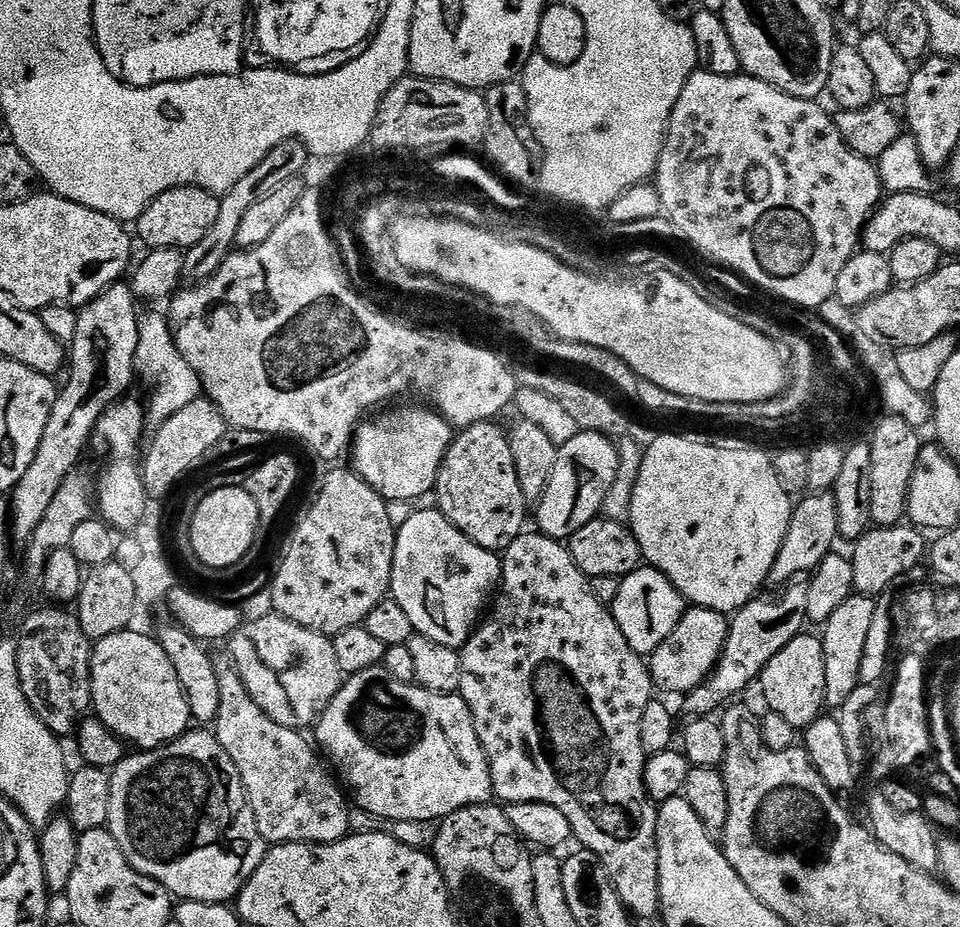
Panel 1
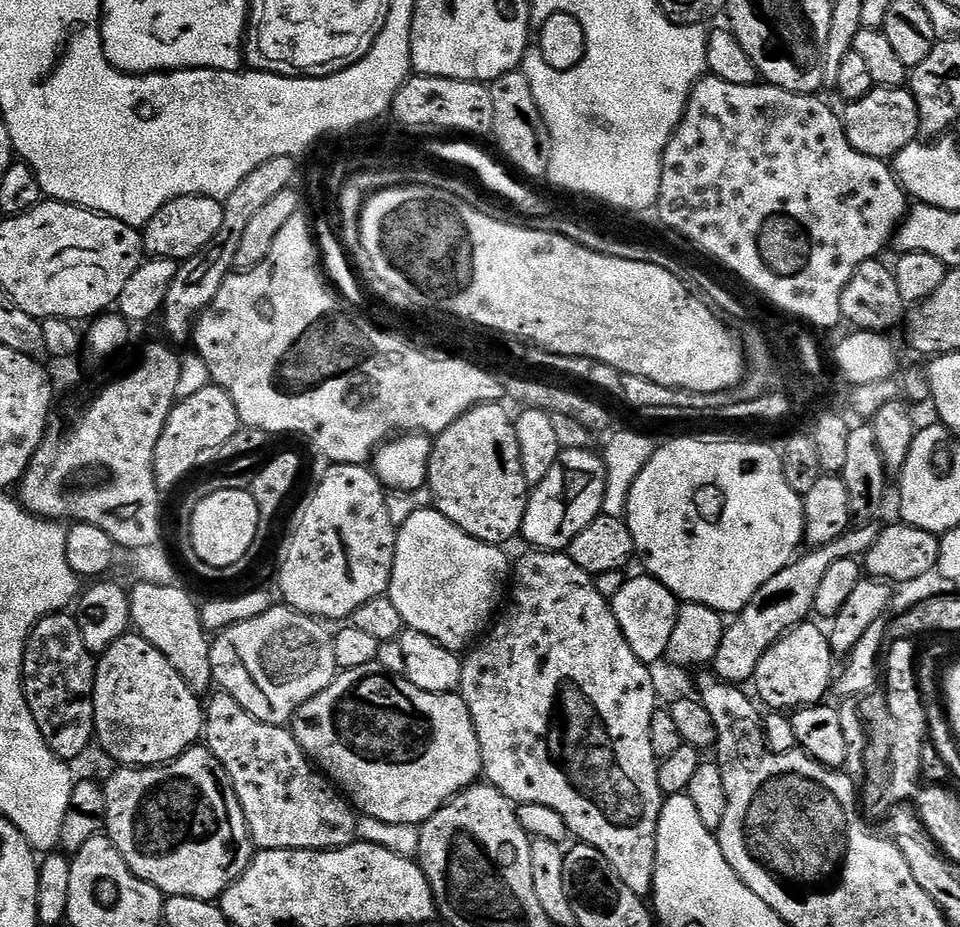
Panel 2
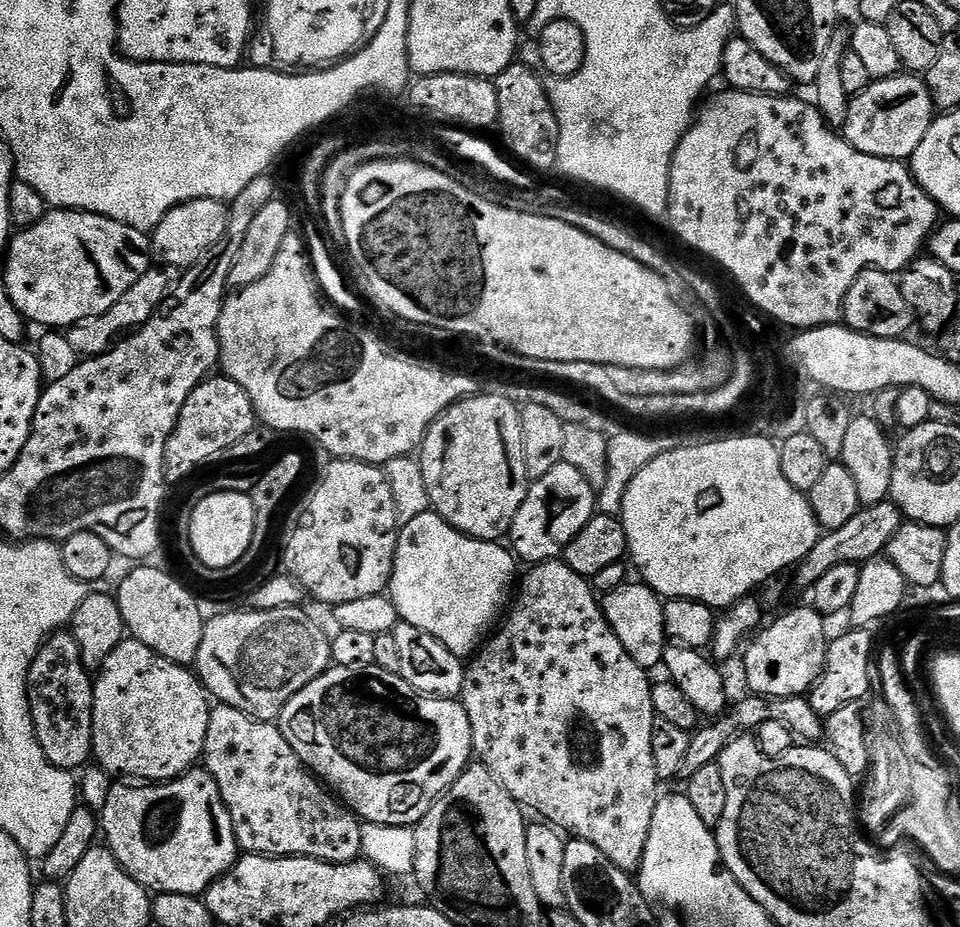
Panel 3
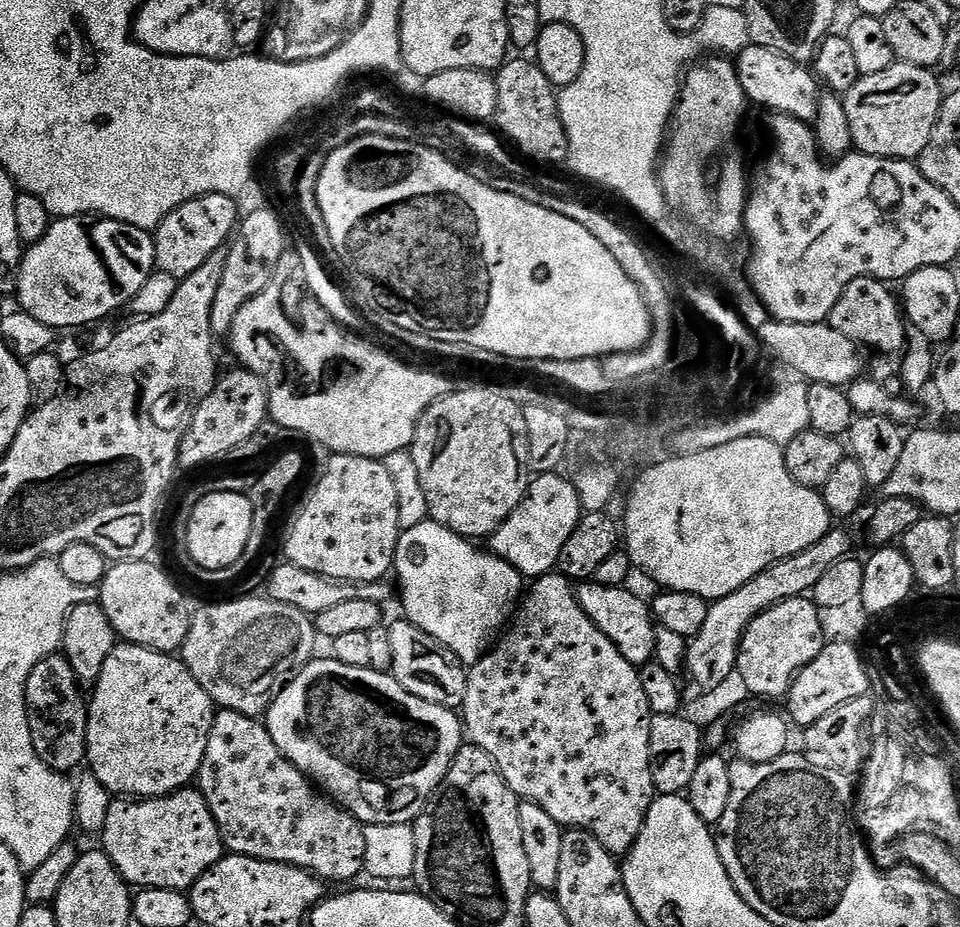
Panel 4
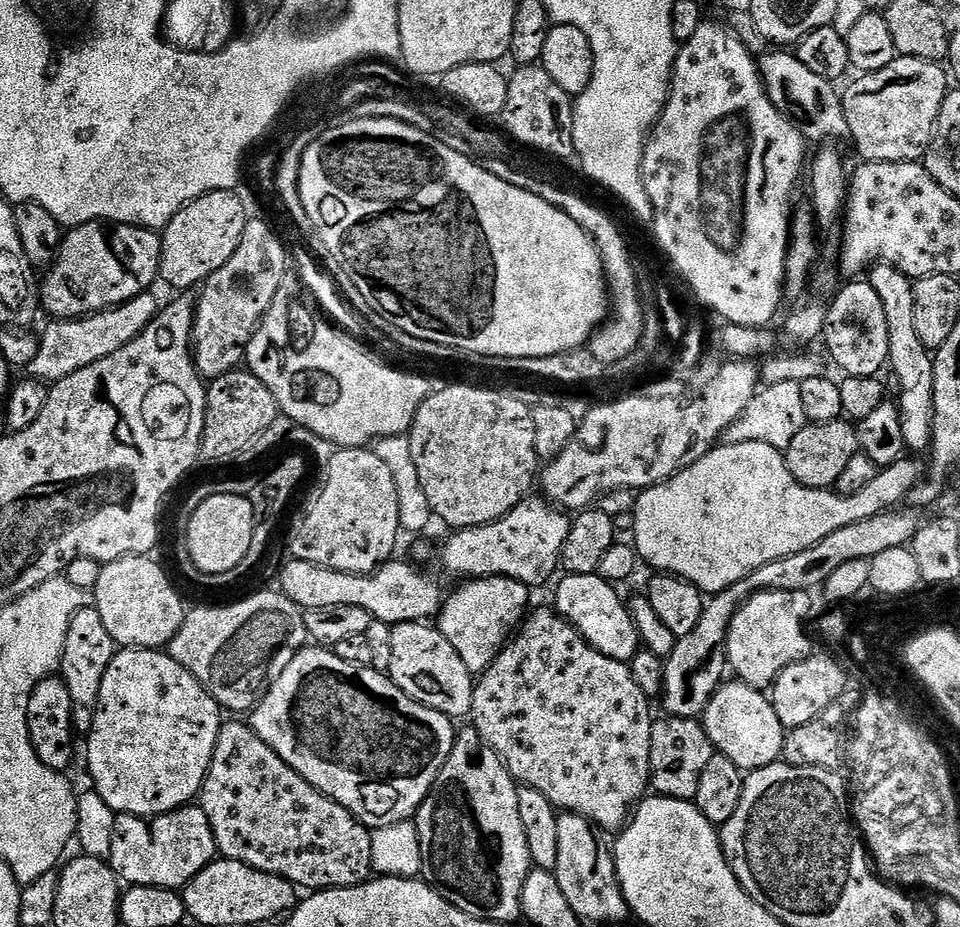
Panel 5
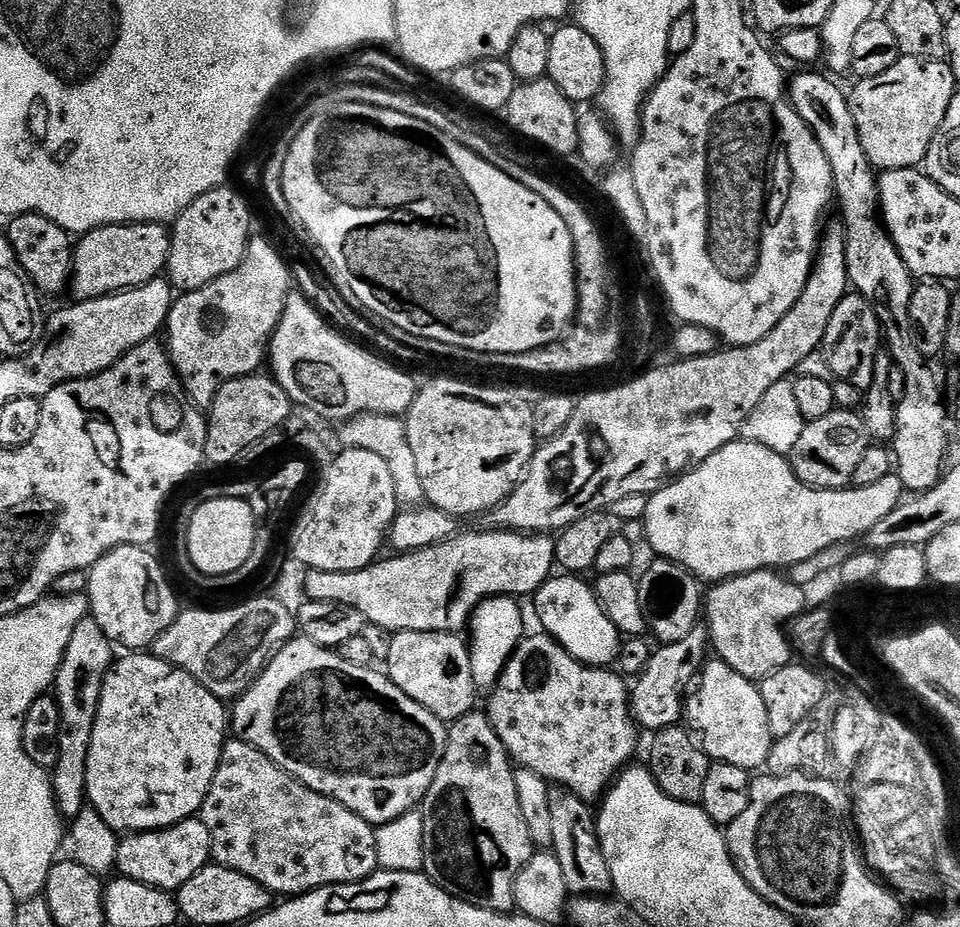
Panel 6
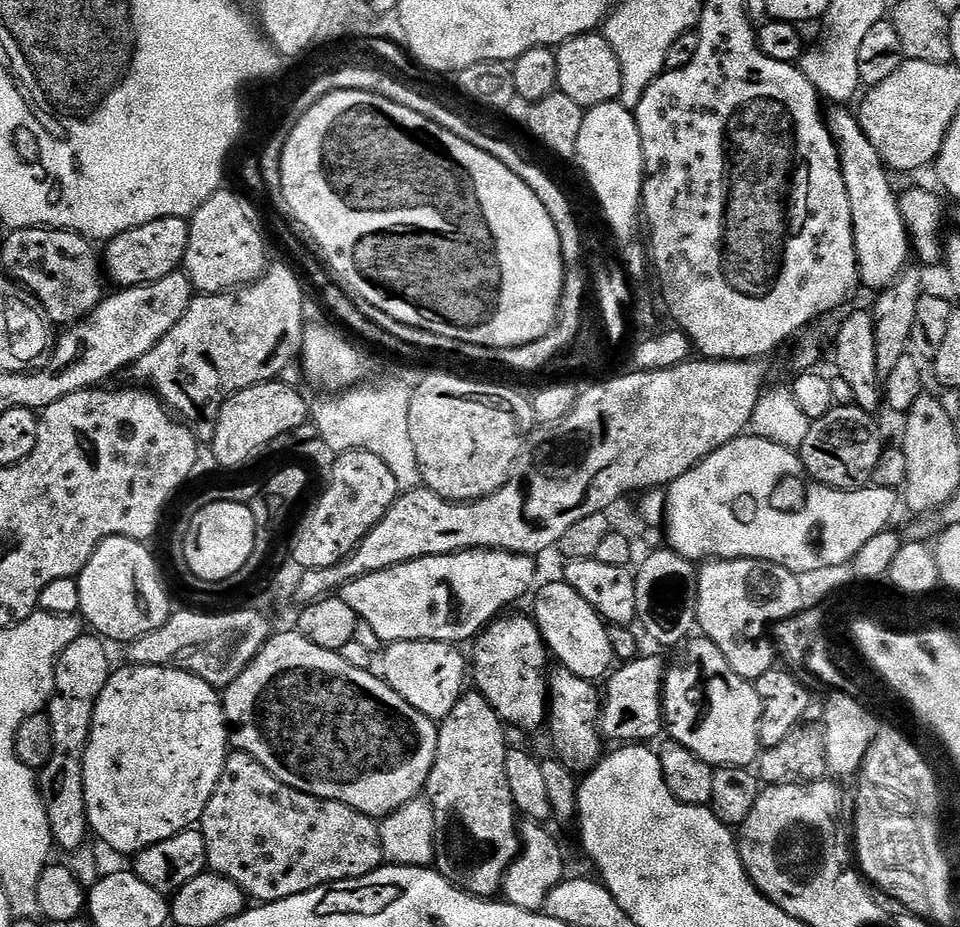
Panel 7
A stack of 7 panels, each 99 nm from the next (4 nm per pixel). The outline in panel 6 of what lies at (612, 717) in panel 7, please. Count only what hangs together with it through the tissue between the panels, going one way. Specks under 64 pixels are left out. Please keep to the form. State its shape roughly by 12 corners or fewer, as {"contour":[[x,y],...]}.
{"contour":[[707,627],[660,644],[630,688],[632,719],[681,723],[709,656]]}

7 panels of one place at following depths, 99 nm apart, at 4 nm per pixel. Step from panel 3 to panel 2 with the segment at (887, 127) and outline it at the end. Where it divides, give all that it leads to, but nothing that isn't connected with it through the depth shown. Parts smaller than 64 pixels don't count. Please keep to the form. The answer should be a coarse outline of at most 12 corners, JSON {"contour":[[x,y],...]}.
{"contour":[[907,87],[845,103],[854,150],[891,161],[921,135]]}

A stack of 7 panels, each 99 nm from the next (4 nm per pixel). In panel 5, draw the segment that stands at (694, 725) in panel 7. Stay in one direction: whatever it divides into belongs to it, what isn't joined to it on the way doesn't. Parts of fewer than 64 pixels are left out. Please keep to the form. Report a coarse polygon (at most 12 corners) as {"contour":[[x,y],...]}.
{"contour":[[747,686],[713,698],[715,751],[749,773],[783,757],[771,699]]}

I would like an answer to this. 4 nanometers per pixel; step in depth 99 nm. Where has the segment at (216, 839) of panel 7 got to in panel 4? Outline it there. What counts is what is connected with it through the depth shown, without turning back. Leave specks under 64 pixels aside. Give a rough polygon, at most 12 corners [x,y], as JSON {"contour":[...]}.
{"contour":[[220,708],[198,790],[233,856],[325,882],[364,872],[364,825]]}

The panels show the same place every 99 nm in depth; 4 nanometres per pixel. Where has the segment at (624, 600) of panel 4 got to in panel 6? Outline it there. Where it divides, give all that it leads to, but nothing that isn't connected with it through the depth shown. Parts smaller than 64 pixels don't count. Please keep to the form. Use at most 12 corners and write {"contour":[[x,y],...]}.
{"contour":[[553,575],[536,616],[578,662],[616,663],[622,637],[593,585]]}

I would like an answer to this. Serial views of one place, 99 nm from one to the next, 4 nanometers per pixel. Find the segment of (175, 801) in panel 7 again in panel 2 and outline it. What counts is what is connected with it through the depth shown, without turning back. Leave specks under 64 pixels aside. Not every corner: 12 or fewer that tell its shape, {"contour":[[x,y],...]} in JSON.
{"contour":[[139,634],[99,657],[97,745],[120,766],[177,760],[201,697]]}

